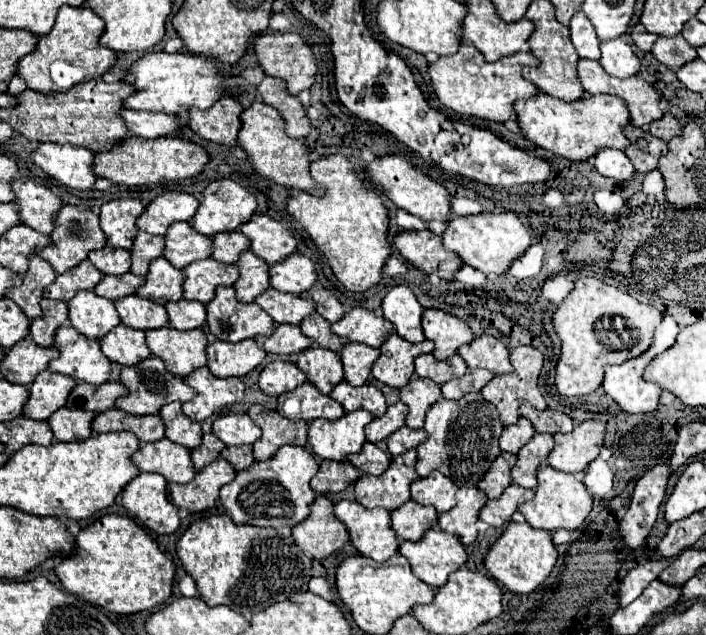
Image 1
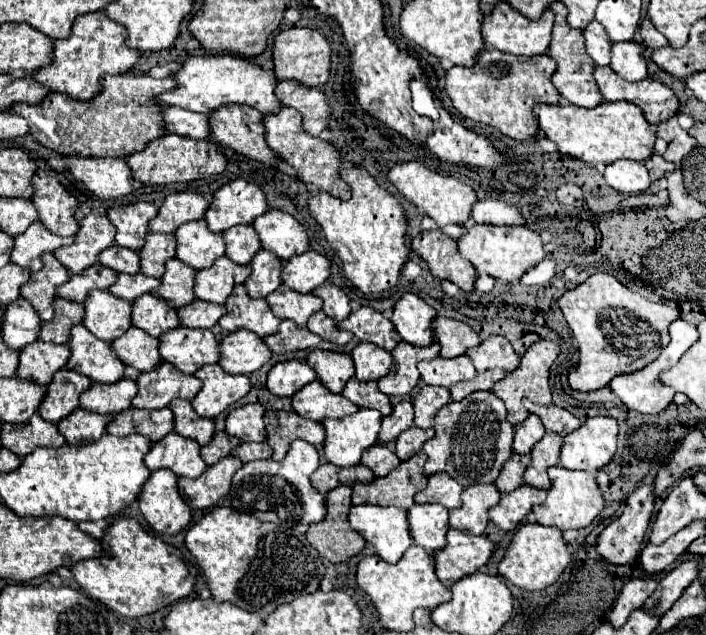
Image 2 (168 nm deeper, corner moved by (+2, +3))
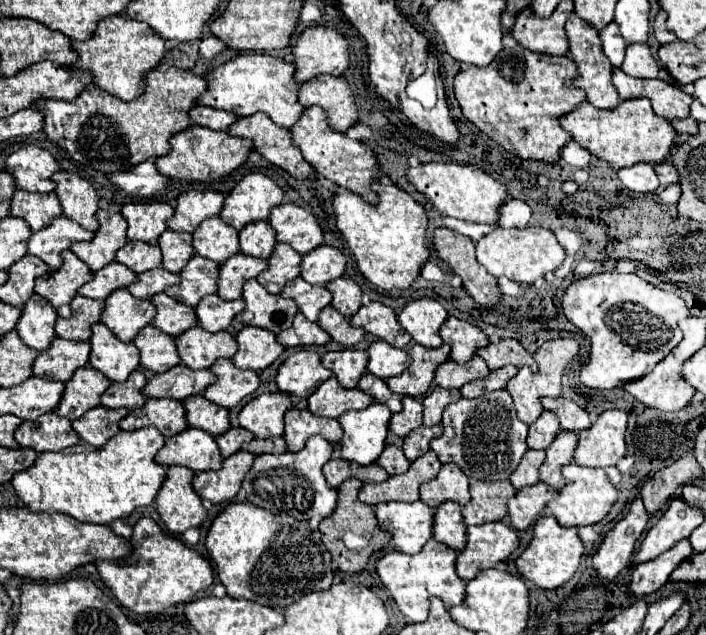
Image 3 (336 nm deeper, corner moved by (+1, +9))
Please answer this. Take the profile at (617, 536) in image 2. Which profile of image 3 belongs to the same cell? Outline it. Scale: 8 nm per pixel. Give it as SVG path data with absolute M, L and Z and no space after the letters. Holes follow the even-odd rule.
M636 498L624 520L620 520L606 534L598 552L592 556L592 566L604 582L614 582L620 570L628 566L636 542L646 530L646 524L648 524L648 514L644 510L642 500Z

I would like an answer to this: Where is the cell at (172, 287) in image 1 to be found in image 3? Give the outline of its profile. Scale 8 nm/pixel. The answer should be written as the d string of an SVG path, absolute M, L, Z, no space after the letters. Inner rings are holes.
M192 256L186 268L180 272L182 282L166 290L176 300L196 306L204 296L218 292L218 264L202 256Z

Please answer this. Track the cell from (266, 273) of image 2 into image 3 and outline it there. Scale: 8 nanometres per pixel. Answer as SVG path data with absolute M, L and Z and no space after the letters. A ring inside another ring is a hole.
M278 244L268 260L268 270L258 276L258 282L270 292L280 294L286 282L300 276L302 256L288 244Z

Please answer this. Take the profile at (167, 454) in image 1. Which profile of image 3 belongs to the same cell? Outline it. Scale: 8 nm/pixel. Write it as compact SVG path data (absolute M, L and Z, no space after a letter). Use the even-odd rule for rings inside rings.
M188 428L166 440L166 446L156 454L156 462L164 468L186 466L194 472L218 470L222 466L222 454L216 438L204 430Z

